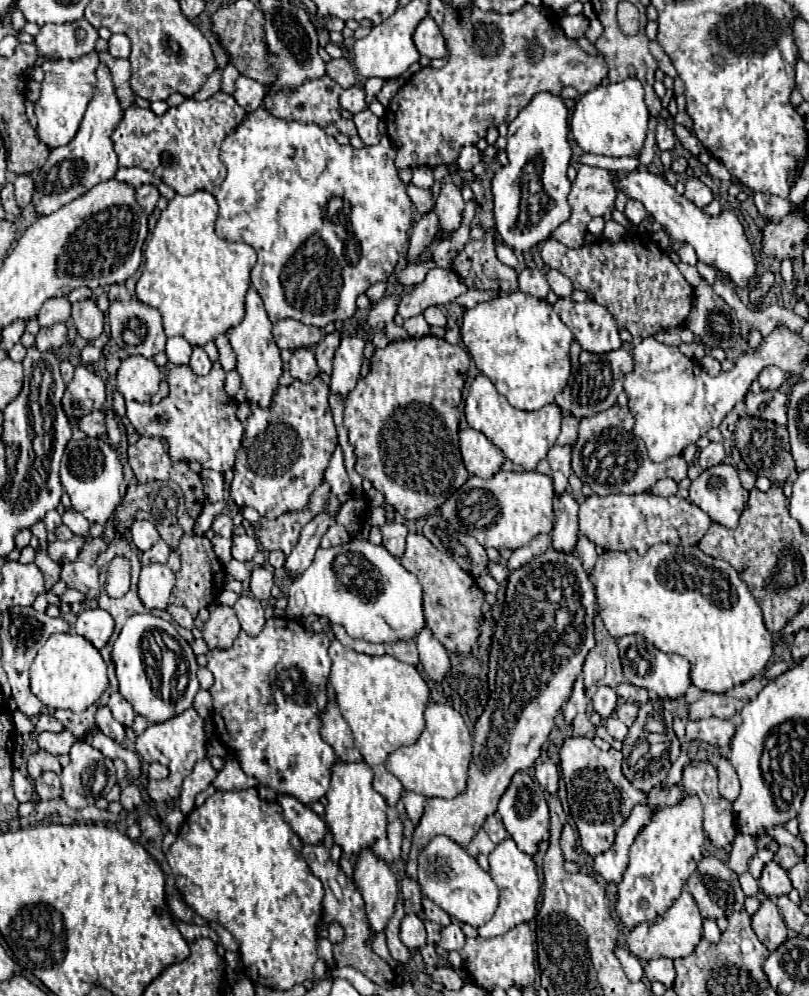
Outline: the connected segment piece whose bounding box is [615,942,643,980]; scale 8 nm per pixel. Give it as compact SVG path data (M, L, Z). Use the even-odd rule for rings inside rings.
M621 942L615 944L615 956L619 958L619 962L625 968L625 974L629 980L641 980L643 978L643 964L639 958L635 958Z

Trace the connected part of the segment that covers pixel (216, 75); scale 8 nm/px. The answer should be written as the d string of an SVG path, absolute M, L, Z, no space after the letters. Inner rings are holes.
M217 68L207 79L207 82L201 88L201 90L193 95L193 100L202 101L213 96L217 91L220 90L221 76L223 70Z

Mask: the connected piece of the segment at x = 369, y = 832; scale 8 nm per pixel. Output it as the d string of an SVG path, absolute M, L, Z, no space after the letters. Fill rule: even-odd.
M337 760L331 768L331 786L327 790L325 822L335 836L335 844L343 848L349 856L359 854L365 846L371 846L377 838L385 834L387 826L387 804L381 794L371 786L373 770L367 762L341 762Z

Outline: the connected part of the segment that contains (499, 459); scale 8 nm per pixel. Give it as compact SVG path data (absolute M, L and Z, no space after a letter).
M473 428L459 432L459 450L467 472L479 478L491 478L497 474L505 460L503 452L485 434Z

